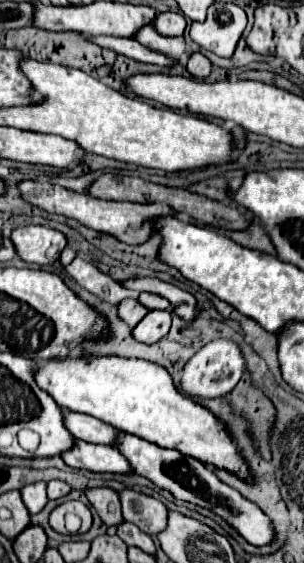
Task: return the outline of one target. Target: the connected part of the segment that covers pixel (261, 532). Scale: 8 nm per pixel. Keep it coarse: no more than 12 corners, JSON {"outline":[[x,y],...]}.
{"outline":[[118,431],[130,467],[226,519],[252,545],[274,537],[258,505],[198,459]]}

